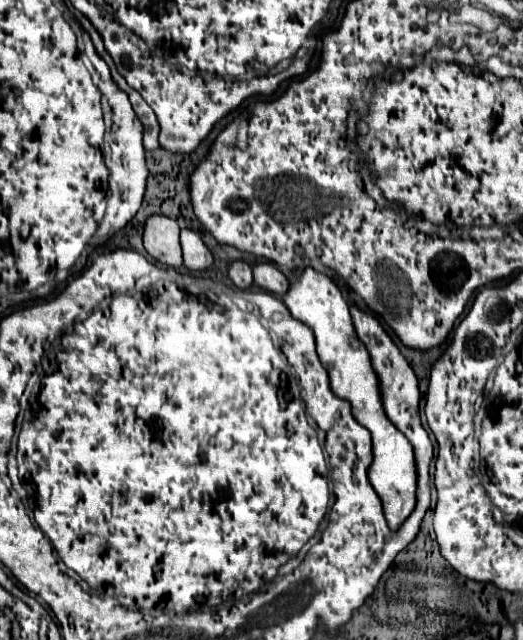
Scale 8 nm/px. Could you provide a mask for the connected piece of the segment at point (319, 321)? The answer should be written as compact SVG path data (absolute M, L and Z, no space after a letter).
M305 268L301 278L291 284L289 292L283 296L285 306L289 312L311 326L315 340L317 340L317 354L321 364L329 372L331 392L351 404L353 418L371 432L373 438L373 462L369 466L369 482L373 484L375 492L379 494L385 510L385 518L391 530L399 528L403 520L415 508L415 458L409 440L389 422L381 398L379 398L379 382L377 374L371 368L369 352L365 350L363 342L357 338L349 306L343 300L337 284L327 278L325 274L315 272L313 268Z

